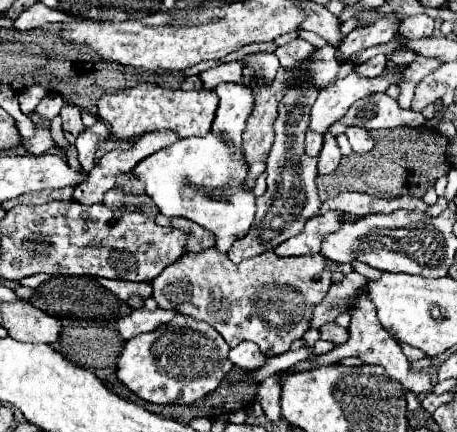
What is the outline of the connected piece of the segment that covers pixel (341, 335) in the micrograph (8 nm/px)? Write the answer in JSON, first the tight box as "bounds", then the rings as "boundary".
{"bounds":[320,322,348,346],"boundary":[[[334,322],[332,324],[326,324],[320,328],[322,330],[322,340],[328,340],[328,342],[334,342],[336,346],[344,344],[348,340],[348,330],[342,328],[342,326],[336,326]]]}

